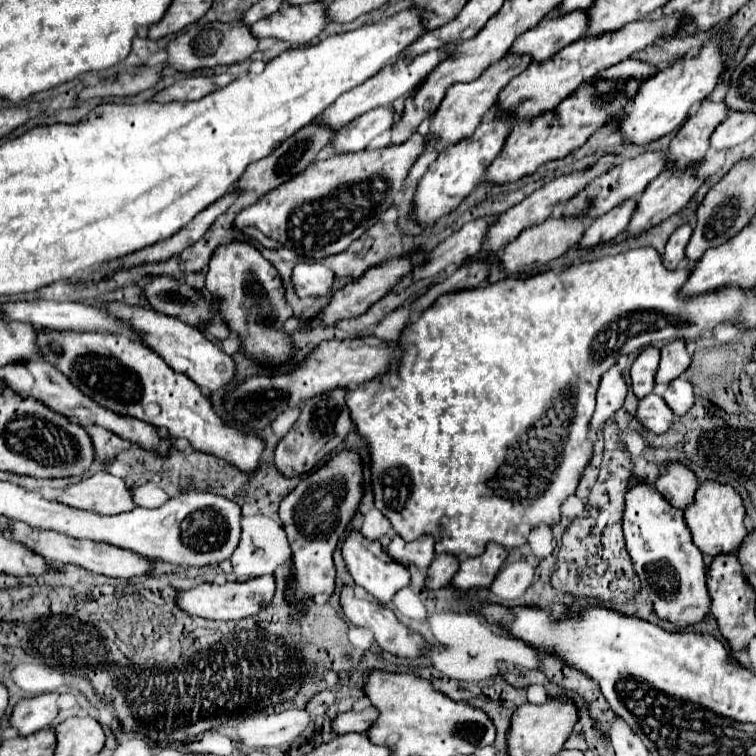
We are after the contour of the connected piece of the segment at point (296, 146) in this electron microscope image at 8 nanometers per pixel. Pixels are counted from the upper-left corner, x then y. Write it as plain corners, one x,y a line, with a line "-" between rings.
315,122
307,124
303,130
299,130
299,134
293,134
291,138
287,138
287,142
283,142
279,146
279,150
275,150
275,154
269,154
267,158
261,158
259,162
253,162
251,166
247,166
247,174
243,174
243,178
239,178
239,182
235,184
239,190
255,190
259,194
265,194
273,188
277,188
279,184
295,178
299,172
303,172
315,158
317,154
327,146
327,142
331,142
331,134
335,134
335,130
331,130
327,126
327,130
323,130
323,126
315,126

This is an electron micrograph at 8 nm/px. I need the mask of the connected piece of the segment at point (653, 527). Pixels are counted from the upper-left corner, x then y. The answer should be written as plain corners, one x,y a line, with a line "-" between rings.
633,478
631,490
627,490
625,498
623,534
637,578
647,590
657,616
677,626
699,622
709,612
711,598
705,586
703,554
691,542
691,532
683,522
683,512
671,506
663,494
643,482
643,478

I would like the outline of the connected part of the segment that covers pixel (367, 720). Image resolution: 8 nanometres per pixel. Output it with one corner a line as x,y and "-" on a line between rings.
361,706
351,712
339,714
333,722
333,730
337,734
367,732
367,726
371,726
371,722
375,722
375,718
379,718
379,710
375,710
375,706
365,706
365,708

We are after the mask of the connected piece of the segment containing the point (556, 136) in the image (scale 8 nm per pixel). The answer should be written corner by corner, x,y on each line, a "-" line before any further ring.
631,78
631,82
589,80
583,82
583,86
579,86
573,94
569,94
563,102
559,102
555,110
541,114
541,118
535,118
535,122
515,122
503,150
489,166
485,182
505,184
505,182
519,180
521,176
533,174
545,162
565,158
569,152
581,148
591,134
595,134
611,118
625,112
625,106
631,102
631,98
635,98
641,84
643,82
635,82
635,78

